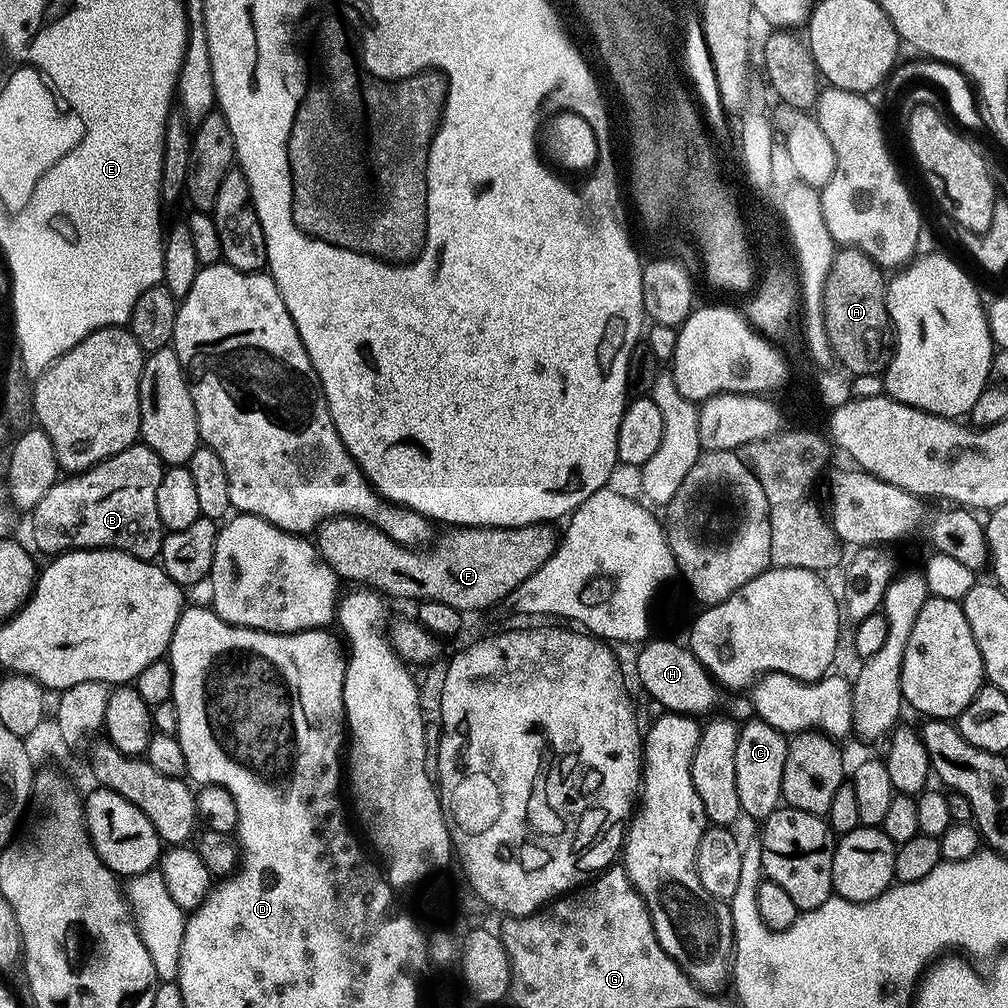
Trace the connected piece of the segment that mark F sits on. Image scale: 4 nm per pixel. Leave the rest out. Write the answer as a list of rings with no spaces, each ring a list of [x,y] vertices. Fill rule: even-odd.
[[[336,516],[316,529],[314,543],[320,557],[341,581],[353,580],[353,585],[367,586],[388,598],[409,596],[415,602],[446,602],[446,606],[468,614],[484,612],[499,600],[507,601],[520,583],[546,563],[558,547],[558,532],[552,528],[548,522],[521,528],[456,526],[445,531],[448,533],[434,546],[417,550],[390,539],[369,520]]]

